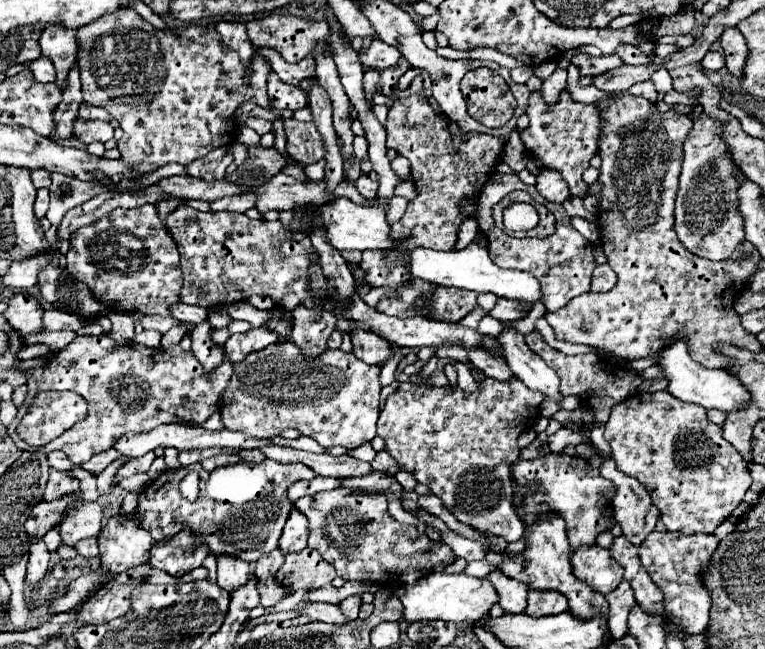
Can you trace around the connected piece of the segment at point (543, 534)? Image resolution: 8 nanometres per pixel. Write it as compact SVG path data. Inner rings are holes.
M545 515L543 519L539 519L539 523L535 527L527 527L525 529L525 537L529 541L529 547L519 553L515 559L503 559L501 563L487 563L487 561L473 561L467 565L465 573L467 575L475 575L475 577L487 577L487 573L499 569L503 575L523 581L525 585L529 585L529 589L535 591L559 591L561 595L567 597L569 603L569 613L575 615L577 619L593 619L597 615L601 617L609 617L609 603L605 601L605 597L601 593L595 593L591 587L587 587L587 583L579 581L573 575L571 569L571 549L567 543L567 535L565 535L565 523L561 515Z

